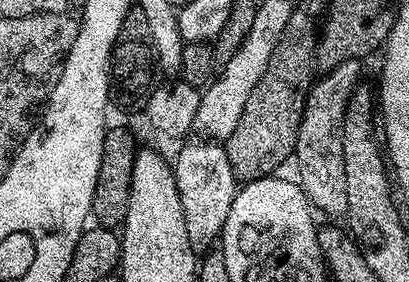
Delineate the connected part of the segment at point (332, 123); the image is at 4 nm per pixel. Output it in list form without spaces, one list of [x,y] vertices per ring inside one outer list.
[[[346,60],[327,69],[324,77],[317,79],[304,100],[302,122],[294,153],[298,183],[304,190],[313,209],[325,212],[325,217],[340,218],[348,211],[346,206],[346,166],[342,162],[342,122],[350,94],[361,83],[360,60]]]

